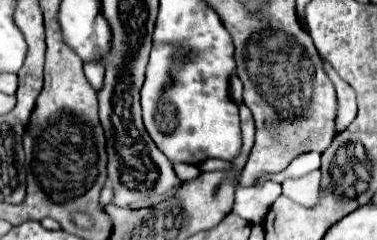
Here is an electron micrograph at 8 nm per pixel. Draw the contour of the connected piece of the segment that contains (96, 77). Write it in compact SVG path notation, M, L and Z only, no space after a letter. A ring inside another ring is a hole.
M97 62L85 64L85 76L87 76L89 84L99 92L99 88L103 86L103 72L105 72L105 68L103 68L103 66L95 66L95 64L97 64Z

